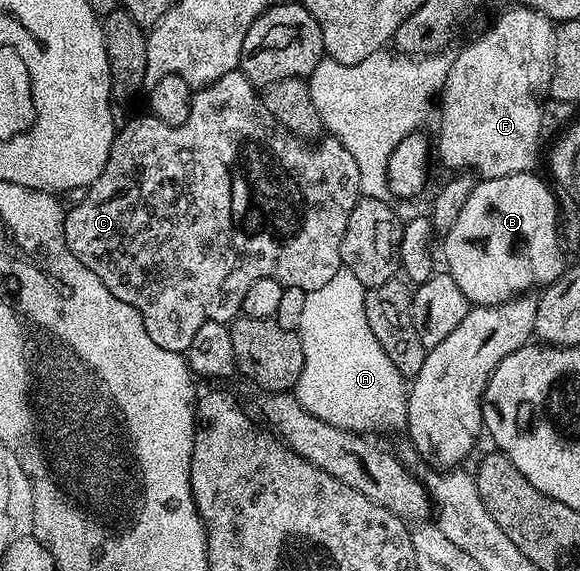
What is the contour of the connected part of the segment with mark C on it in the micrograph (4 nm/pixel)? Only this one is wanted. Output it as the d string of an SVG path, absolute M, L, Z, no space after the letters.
M240 68L227 72L227 76L219 76L219 80L212 82L210 86L202 86L194 93L193 103L191 104L191 116L187 116L187 120L183 120L183 124L178 126L168 126L163 124L152 114L142 113L142 118L133 118L125 127L118 129L113 136L111 144L111 152L107 164L103 168L103 172L99 172L97 179L91 183L84 191L82 200L78 206L69 206L65 215L65 239L69 245L69 251L78 258L87 268L91 268L91 272L95 272L95 276L99 276L101 283L107 288L107 292L111 292L111 296L119 296L119 300L123 300L123 304L131 304L131 308L135 308L143 316L143 324L147 328L147 336L151 336L151 340L155 340L155 344L159 344L159 348L167 348L167 352L175 352L176 354L185 354L188 351L191 340L195 340L195 332L199 332L199 328L203 328L205 322L224 322L226 324L233 321L234 318L241 314L241 305L243 304L243 296L247 296L247 288L251 288L251 284L255 284L255 280L260 278L270 278L271 280L279 280L279 284L286 288L301 290L300 292L308 292L315 288L323 288L323 284L327 284L327 280L331 280L331 276L335 276L335 272L339 272L343 267L341 265L341 245L343 244L343 232L347 232L347 216L351 216L351 208L355 208L357 199L362 197L359 188L359 168L355 164L355 160L351 156L351 152L347 152L347 148L343 148L343 144L338 138L325 136L316 143L317 146L312 150L312 145L306 144L302 139L289 134L281 127L279 120L275 120L275 116L271 116L271 112L267 112L267 108L263 104L261 94L258 87L251 84L251 80L247 80L247 76Z

